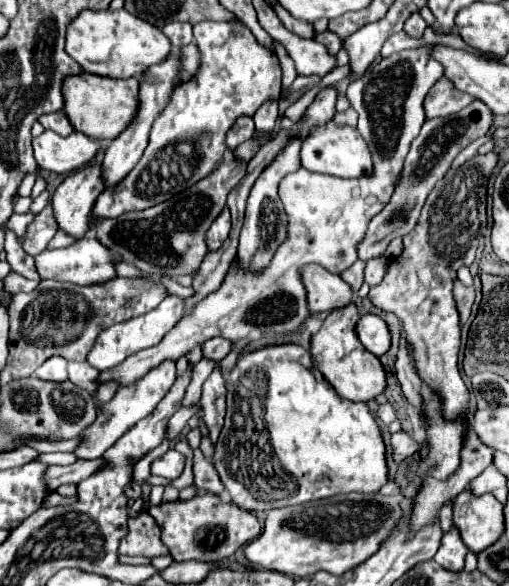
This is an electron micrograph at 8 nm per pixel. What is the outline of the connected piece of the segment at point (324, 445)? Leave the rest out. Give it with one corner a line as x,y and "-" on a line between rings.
269,345
239,357
227,377
227,417
215,443
213,465
237,507
251,513
333,497
339,493
375,493
387,483
385,445
367,403
353,403
335,393
313,367
301,345

